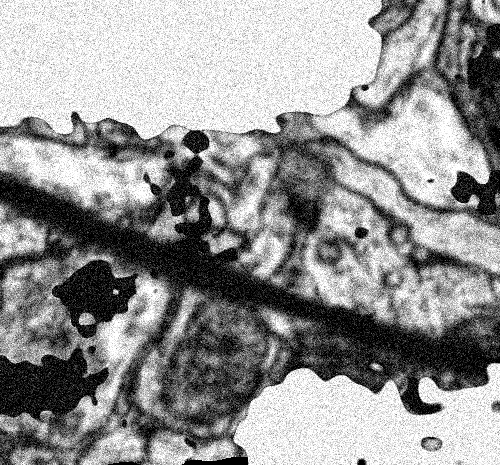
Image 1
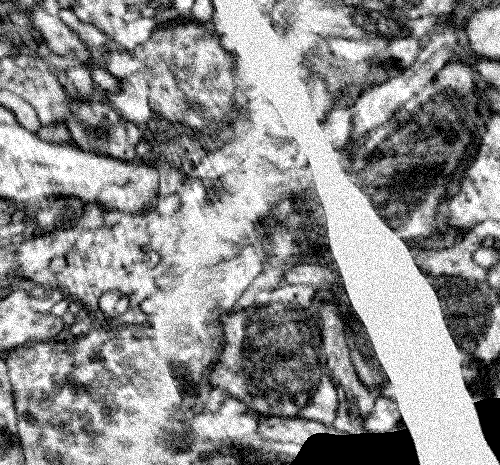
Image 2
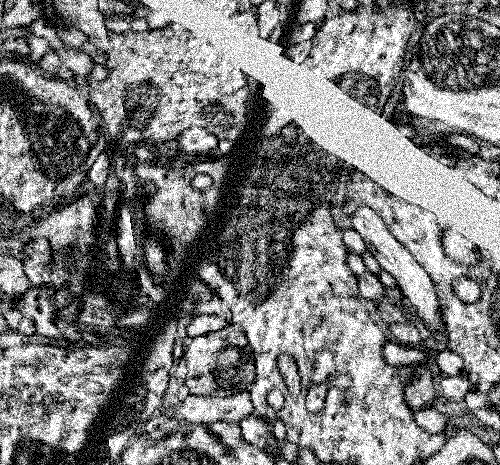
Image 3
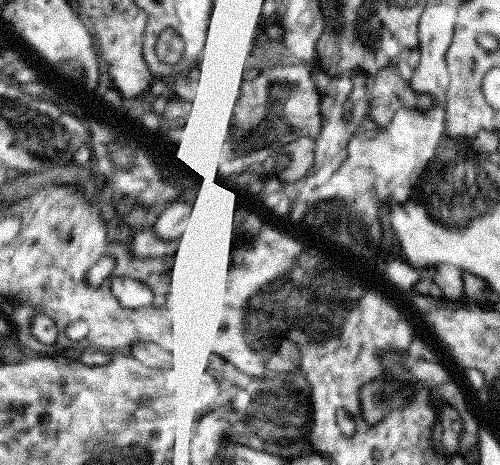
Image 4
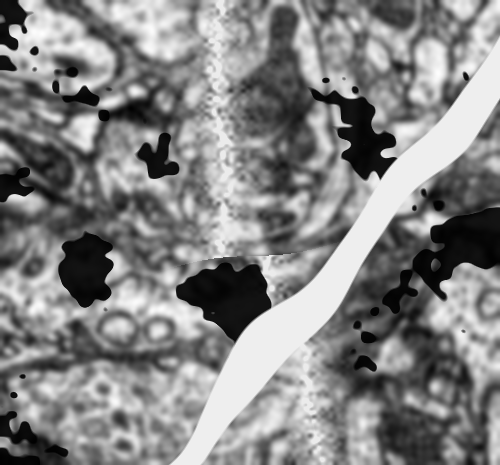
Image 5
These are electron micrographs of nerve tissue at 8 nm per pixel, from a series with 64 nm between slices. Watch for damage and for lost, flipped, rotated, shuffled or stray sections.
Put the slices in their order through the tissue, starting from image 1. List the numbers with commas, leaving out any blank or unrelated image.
1, 2, 5, 4, 3

